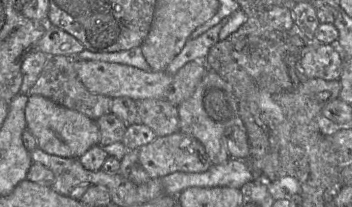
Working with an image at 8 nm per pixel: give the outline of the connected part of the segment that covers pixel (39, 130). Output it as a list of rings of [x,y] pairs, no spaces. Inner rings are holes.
[[[28,95],[25,119],[26,128],[35,137],[37,147],[48,154],[79,159],[87,150],[100,142],[100,131],[96,121],[41,95]]]

